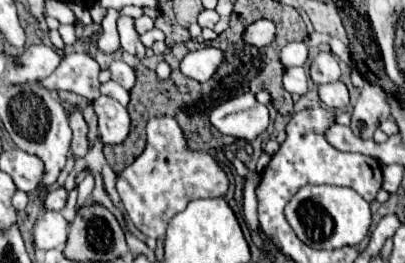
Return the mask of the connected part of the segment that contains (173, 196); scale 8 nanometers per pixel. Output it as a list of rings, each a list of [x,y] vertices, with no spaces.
[[[173,117],[150,119],[146,125],[145,151],[117,175],[117,191],[135,227],[155,239],[163,239],[167,223],[175,213],[199,197],[223,197],[227,175],[207,151],[187,149],[185,137]]]

